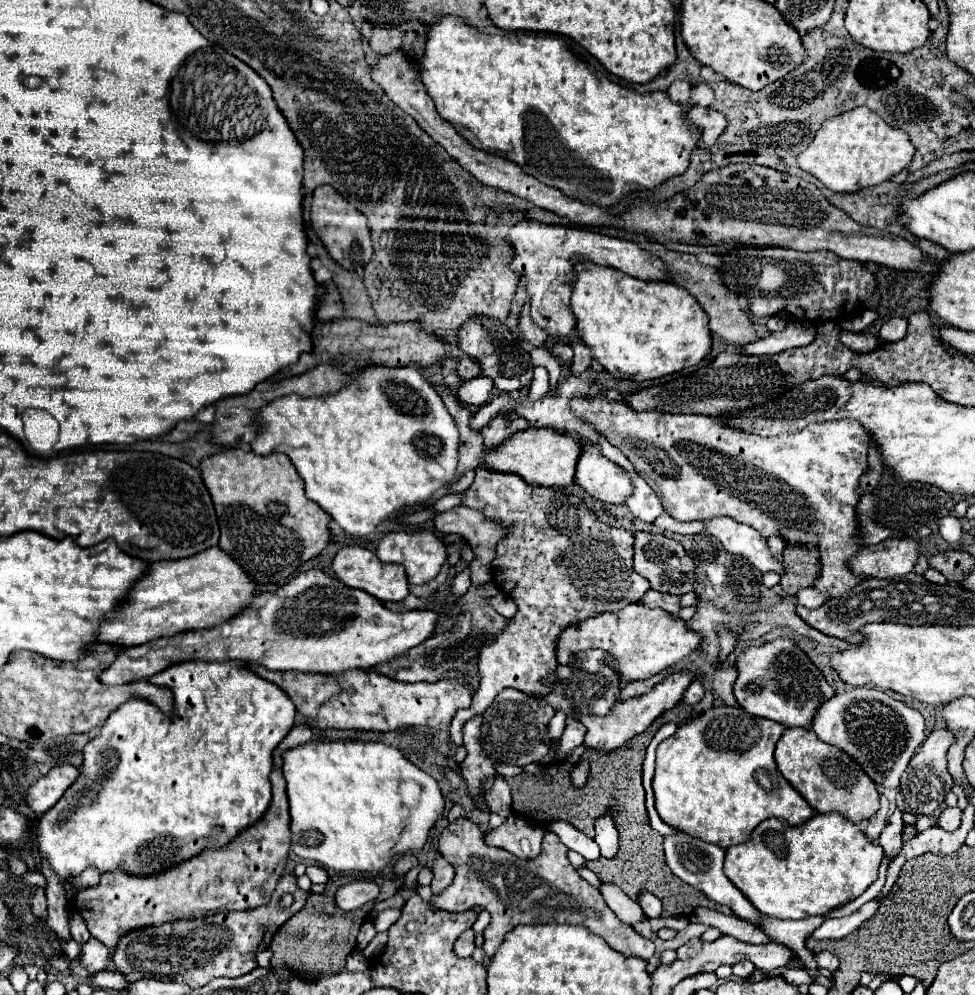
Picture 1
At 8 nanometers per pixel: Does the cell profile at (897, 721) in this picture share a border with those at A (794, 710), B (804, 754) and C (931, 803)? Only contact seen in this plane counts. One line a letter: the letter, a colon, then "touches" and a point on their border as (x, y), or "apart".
A: touches (818, 707)
B: touches (848, 754)
C: touches (909, 761)

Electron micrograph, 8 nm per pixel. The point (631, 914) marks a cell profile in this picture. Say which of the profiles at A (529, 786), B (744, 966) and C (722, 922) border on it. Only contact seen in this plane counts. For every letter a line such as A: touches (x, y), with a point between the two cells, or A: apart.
A: touches (621, 889)
B: apart
C: apart

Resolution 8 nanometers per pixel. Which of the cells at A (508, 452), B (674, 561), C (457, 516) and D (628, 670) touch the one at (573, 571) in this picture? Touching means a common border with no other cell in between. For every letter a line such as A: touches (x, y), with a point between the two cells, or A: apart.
A: touches (522, 478)
B: touches (633, 566)
C: touches (497, 542)
D: touches (583, 620)

